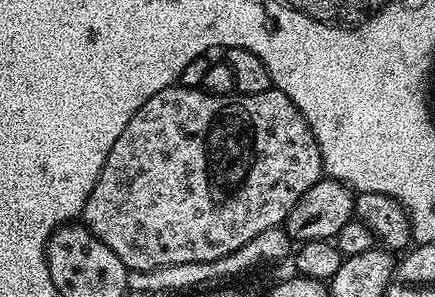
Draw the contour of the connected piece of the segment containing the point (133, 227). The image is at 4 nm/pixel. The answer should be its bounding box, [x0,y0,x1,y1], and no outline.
[83,83,323,272]

